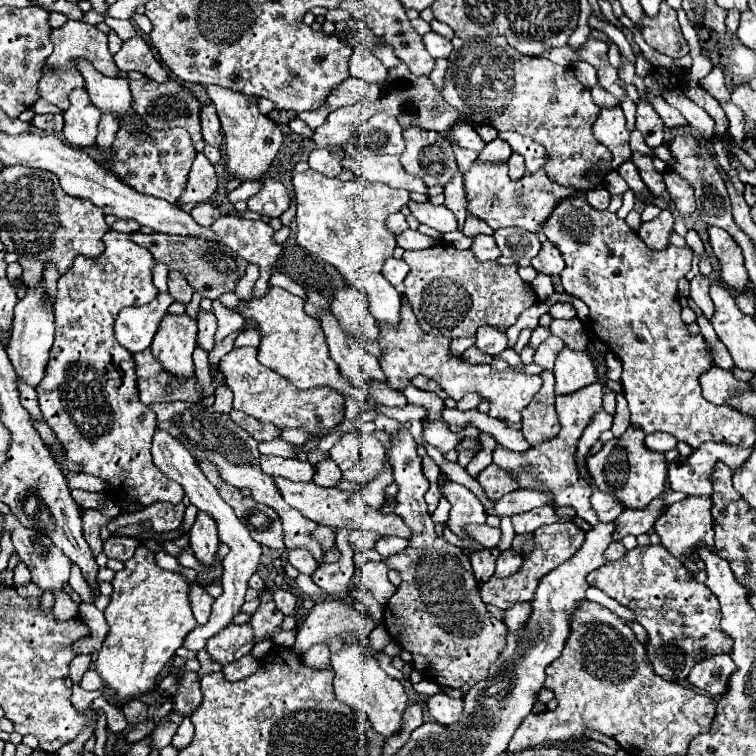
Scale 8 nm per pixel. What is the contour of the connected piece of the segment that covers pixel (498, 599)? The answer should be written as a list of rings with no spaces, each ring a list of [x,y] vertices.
[[[555,522],[555,524],[549,524],[549,526],[537,528],[535,530],[535,548],[525,556],[525,562],[523,562],[521,570],[515,572],[513,576],[509,576],[509,584],[481,584],[479,586],[481,600],[485,604],[493,604],[501,610],[513,606],[515,602],[533,600],[533,594],[535,594],[535,588],[537,588],[539,580],[547,572],[557,568],[561,562],[569,560],[579,550],[579,546],[583,544],[583,538],[585,538],[585,532],[579,530],[573,522]]]

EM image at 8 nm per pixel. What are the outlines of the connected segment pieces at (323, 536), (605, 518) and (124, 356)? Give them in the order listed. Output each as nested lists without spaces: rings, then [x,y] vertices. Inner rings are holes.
[[[315,528],[315,540],[319,540],[319,544],[323,544],[323,550],[327,552],[327,548],[335,548],[335,534],[331,532],[331,528]]]
[[[595,490],[591,494],[589,502],[591,502],[591,506],[601,522],[613,522],[615,516],[619,516],[619,512],[623,512],[623,504],[615,496],[599,492],[599,490]]]
[[[109,230],[103,236],[105,252],[97,260],[77,256],[71,270],[57,282],[55,312],[55,342],[51,358],[45,370],[43,382],[35,388],[39,394],[39,406],[45,422],[57,434],[67,450],[67,458],[77,462],[83,474],[93,474],[107,484],[107,490],[115,498],[133,498],[143,506],[155,502],[178,504],[183,500],[183,488],[173,480],[167,480],[151,460],[151,436],[155,434],[157,418],[139,400],[135,384],[133,356],[115,340],[113,324],[119,310],[129,306],[143,306],[155,300],[159,290],[153,284],[155,258],[147,248],[129,240],[127,234]]]

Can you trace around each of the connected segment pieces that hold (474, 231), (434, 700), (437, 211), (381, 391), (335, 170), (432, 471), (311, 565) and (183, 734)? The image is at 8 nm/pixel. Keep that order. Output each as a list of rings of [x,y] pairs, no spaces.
[[[467,214],[463,234],[469,236],[469,238],[475,238],[477,234],[493,234],[493,228],[487,228],[487,224],[483,224],[483,220],[479,220],[477,216]]]
[[[439,692],[427,700],[429,714],[435,718],[435,722],[443,726],[451,726],[463,718],[463,700],[453,700],[447,694]]]
[[[411,200],[409,210],[421,224],[427,224],[427,226],[439,230],[441,234],[457,230],[457,220],[455,220],[453,212],[443,204],[435,206],[431,202],[413,202]]]
[[[375,382],[375,386],[373,386],[375,390],[371,390],[373,392],[373,396],[383,404],[383,406],[405,406],[407,404],[407,400],[403,398],[403,394],[399,394],[399,392],[393,392],[391,388],[387,388],[385,384],[379,384],[379,382]]]
[[[315,148],[311,154],[309,154],[309,166],[325,176],[339,176],[343,166],[341,166],[341,152],[333,152],[333,148]]]
[[[425,456],[425,458],[423,458],[423,474],[425,474],[425,478],[427,478],[429,482],[435,482],[437,476],[439,476],[439,466],[433,462],[431,456]]]
[[[293,548],[291,552],[287,552],[287,558],[303,574],[313,574],[317,570],[317,566],[319,566],[315,556],[311,556],[307,552],[307,548]]]
[[[185,718],[185,720],[181,722],[177,734],[173,736],[173,746],[175,746],[177,750],[181,750],[181,748],[187,746],[191,740],[193,740],[193,724],[191,724],[189,718]]]

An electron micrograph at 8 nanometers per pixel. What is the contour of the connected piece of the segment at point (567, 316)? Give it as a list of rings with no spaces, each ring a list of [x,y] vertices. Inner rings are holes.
[[[557,302],[551,306],[549,310],[551,318],[561,318],[561,320],[571,320],[571,318],[577,318],[577,312],[571,304],[565,304],[565,302]]]

